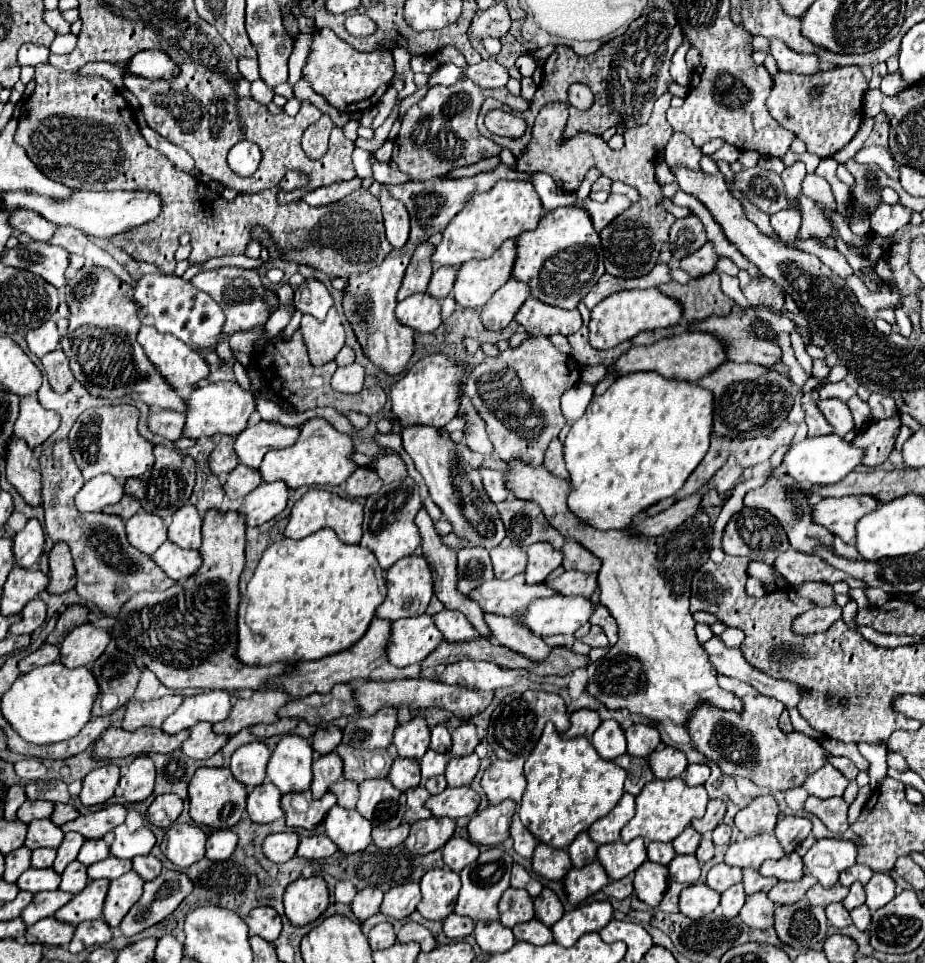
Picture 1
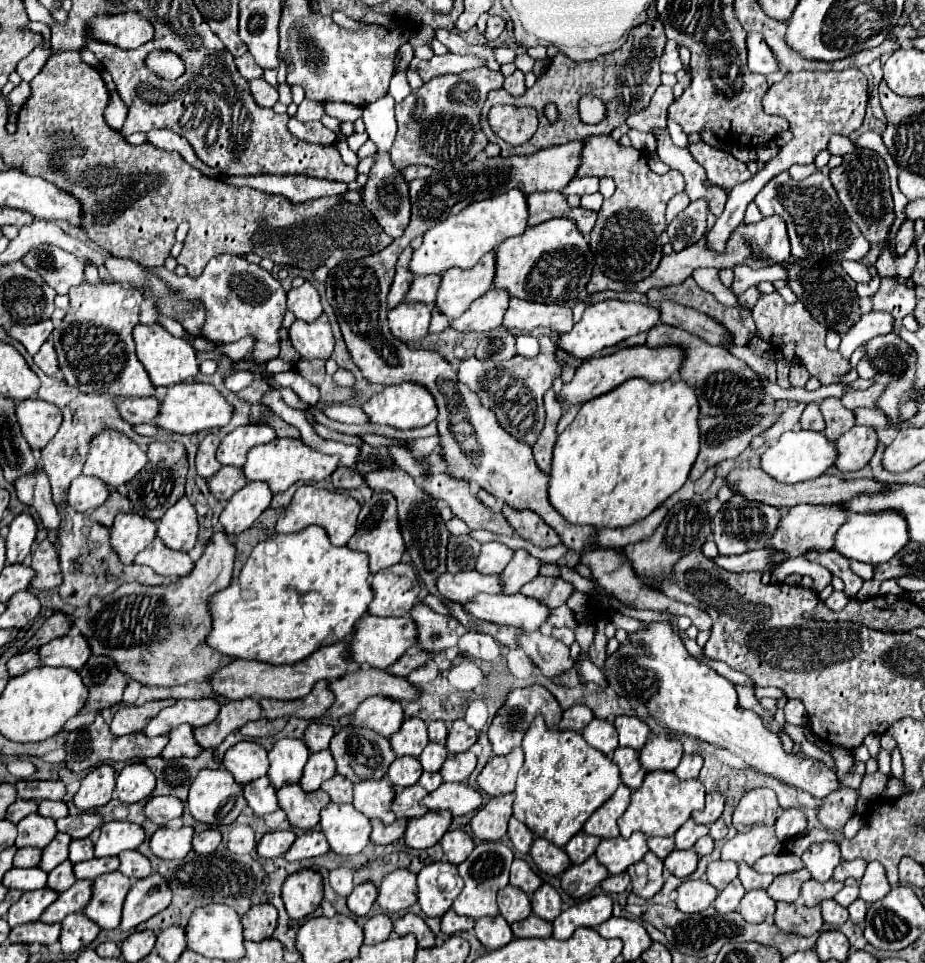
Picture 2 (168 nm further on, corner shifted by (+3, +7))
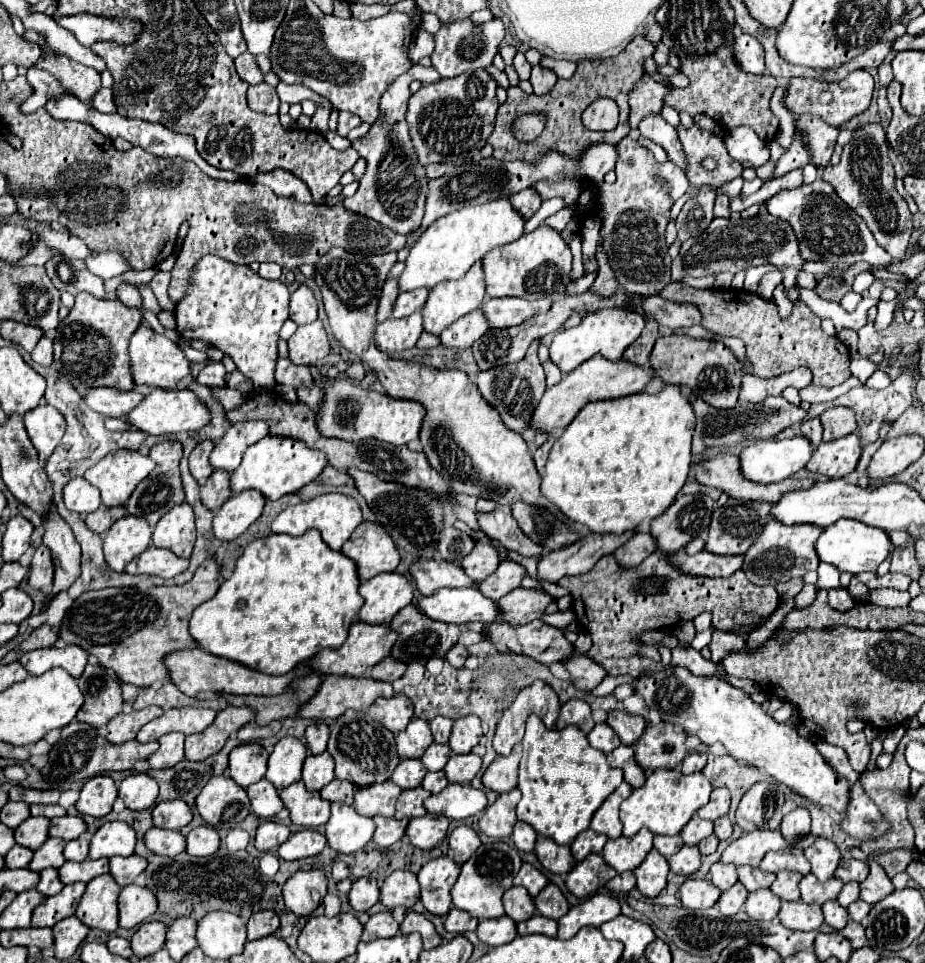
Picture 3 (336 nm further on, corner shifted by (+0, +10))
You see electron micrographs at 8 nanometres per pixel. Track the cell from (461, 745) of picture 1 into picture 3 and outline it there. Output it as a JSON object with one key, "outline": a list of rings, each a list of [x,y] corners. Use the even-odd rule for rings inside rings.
{"outline":[[[467,715],[455,721],[453,731],[451,731],[451,739],[449,739],[449,747],[453,749],[453,753],[469,753],[473,749],[473,745],[479,743],[481,739],[481,719],[475,715]]]}

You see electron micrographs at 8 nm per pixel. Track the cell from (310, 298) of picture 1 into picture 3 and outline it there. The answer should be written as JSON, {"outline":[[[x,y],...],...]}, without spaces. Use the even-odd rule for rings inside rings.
{"outline":[[[299,285],[299,289],[295,293],[291,293],[291,319],[297,325],[307,325],[313,323],[317,319],[317,299],[313,295],[313,291],[307,285]]]}

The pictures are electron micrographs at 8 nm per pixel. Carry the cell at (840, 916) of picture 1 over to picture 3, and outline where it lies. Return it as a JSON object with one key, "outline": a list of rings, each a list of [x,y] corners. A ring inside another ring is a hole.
{"outline":[[[825,901],[823,903],[823,915],[825,915],[825,923],[831,925],[833,929],[843,929],[849,921],[849,913],[845,907],[841,907],[837,901]]]}

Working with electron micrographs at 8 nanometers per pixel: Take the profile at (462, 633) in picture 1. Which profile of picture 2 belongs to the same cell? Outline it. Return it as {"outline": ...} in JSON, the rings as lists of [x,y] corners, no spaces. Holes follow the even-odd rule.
{"outline":[[[422,602],[414,604],[410,618],[418,628],[418,646],[428,654],[438,654],[442,650],[454,648],[458,638],[466,634],[466,628],[456,618],[436,614]]]}

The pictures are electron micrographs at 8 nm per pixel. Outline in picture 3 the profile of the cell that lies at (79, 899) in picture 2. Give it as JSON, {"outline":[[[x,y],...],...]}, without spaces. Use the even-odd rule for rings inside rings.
{"outline":[[[71,883],[71,885],[65,885],[61,893],[47,897],[33,911],[31,927],[53,927],[57,921],[73,915],[81,895],[85,893],[85,887],[87,887],[85,883]]]}

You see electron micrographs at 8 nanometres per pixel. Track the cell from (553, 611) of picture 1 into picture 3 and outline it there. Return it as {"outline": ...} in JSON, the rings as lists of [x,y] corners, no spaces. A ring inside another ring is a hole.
{"outline":[[[439,589],[431,597],[423,597],[419,609],[435,621],[455,625],[469,621],[491,623],[501,615],[499,605],[479,589]]]}

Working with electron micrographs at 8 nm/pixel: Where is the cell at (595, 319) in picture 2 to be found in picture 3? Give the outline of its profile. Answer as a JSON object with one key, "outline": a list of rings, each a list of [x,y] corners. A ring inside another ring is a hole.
{"outline":[[[599,309],[593,313],[587,313],[583,317],[583,321],[573,327],[573,329],[561,329],[557,331],[549,353],[551,353],[551,361],[563,371],[569,373],[573,371],[577,365],[581,365],[583,361],[587,361],[593,355],[603,355],[609,361],[619,361],[625,347],[629,347],[645,329],[645,317],[633,309]]]}

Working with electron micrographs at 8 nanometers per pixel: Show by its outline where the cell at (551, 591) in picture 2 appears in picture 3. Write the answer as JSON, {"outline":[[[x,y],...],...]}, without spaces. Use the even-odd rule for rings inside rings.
{"outline":[[[517,587],[509,595],[501,597],[499,605],[501,605],[501,609],[505,609],[505,613],[509,613],[509,617],[505,617],[505,621],[511,625],[519,625],[519,623],[529,623],[533,619],[541,619],[545,609],[553,601],[555,599],[543,589]]]}

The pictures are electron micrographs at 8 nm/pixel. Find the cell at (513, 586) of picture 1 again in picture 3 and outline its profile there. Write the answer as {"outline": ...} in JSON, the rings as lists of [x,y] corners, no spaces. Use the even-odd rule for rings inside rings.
{"outline":[[[419,559],[411,565],[411,575],[415,579],[417,589],[423,595],[431,595],[443,587],[473,587],[479,589],[479,581],[473,581],[461,565],[449,563],[443,559]]]}

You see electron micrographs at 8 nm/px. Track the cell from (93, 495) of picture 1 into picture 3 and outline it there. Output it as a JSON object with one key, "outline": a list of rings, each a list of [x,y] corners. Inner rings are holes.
{"outline":[[[83,477],[71,479],[65,485],[63,501],[65,501],[65,507],[67,509],[77,511],[81,515],[87,515],[93,509],[99,509],[101,507],[101,497],[97,493],[97,487],[89,485],[89,481],[85,481]]]}

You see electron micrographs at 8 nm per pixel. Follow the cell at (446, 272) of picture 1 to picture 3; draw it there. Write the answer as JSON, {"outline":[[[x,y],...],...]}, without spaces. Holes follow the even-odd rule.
{"outline":[[[421,287],[421,289],[413,289],[409,293],[401,291],[393,309],[393,317],[407,317],[413,311],[421,311],[425,305],[425,299],[429,297],[429,289]]]}

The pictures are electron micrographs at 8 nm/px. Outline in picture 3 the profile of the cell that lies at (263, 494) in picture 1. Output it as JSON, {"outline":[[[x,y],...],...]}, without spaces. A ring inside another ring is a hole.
{"outline":[[[255,489],[231,495],[231,499],[215,513],[215,537],[221,541],[233,541],[241,533],[245,533],[253,521],[259,519],[259,515],[263,513],[263,505],[265,495]]]}

